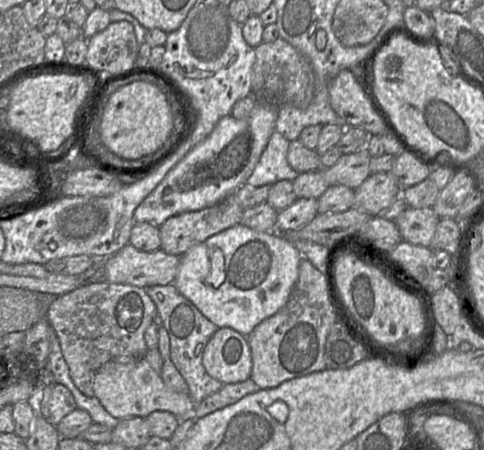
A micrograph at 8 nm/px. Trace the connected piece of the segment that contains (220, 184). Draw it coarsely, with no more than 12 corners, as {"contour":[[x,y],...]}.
{"contour":[[278,107],[222,117],[134,211],[135,223],[213,206],[246,184]]}

